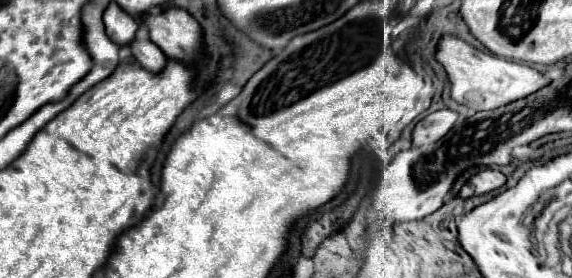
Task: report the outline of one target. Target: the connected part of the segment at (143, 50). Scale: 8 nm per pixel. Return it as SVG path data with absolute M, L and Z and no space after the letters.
M134 40L130 44L130 50L132 50L132 56L140 62L142 68L146 68L148 72L154 72L154 74L160 74L168 62L168 58L164 56L164 52L150 40Z

